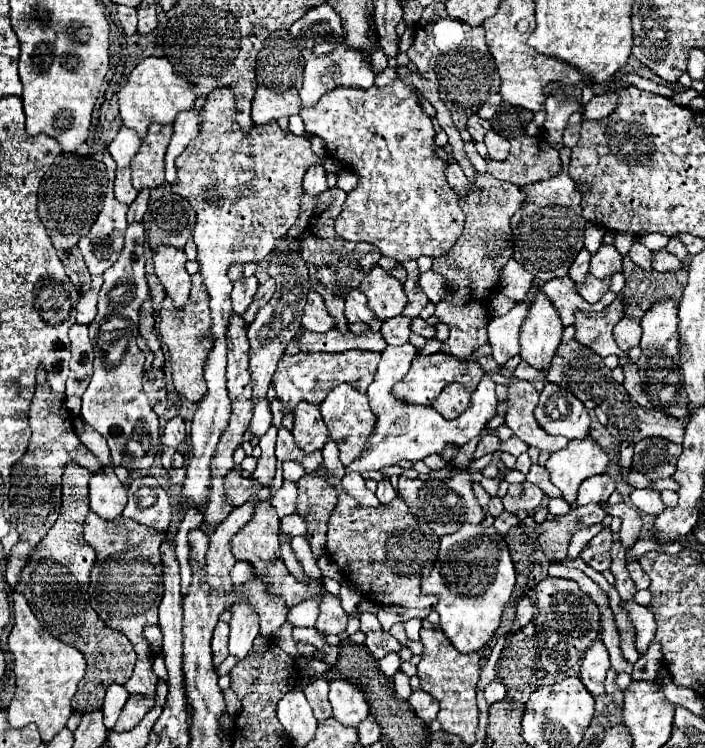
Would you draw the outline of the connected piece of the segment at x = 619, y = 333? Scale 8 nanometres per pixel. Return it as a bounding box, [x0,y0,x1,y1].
[614,318,642,352]

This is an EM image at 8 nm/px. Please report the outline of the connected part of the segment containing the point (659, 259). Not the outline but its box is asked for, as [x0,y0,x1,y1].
[652,250,682,272]

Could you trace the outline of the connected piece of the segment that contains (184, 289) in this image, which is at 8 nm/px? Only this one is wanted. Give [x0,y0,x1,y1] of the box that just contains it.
[154,246,188,308]

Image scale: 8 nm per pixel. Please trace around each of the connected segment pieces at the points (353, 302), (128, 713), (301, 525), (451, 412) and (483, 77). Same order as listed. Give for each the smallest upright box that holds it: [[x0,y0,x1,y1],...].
[[346,290,378,324],[112,694,154,732],[280,514,308,536],[432,384,470,420],[408,2,500,130]]

